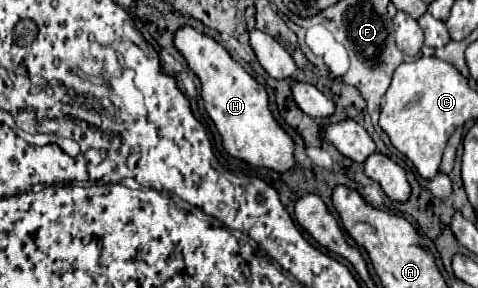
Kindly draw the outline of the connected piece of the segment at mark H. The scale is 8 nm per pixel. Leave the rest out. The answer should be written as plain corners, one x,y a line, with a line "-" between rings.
182,27
174,35
176,49
186,57
190,69
202,83
202,99
206,113
216,123
224,149
254,167
266,167
274,171
290,171
296,165
294,139
280,127
270,111
266,89
236,63
230,53
210,35
196,31
194,27

